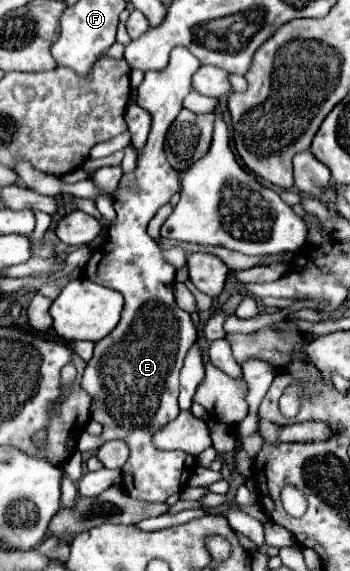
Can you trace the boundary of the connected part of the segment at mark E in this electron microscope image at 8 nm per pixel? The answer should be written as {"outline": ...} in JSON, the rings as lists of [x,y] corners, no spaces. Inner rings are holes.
{"outline":[[[175,47],[171,51],[169,65],[163,71],[147,71],[143,83],[137,87],[137,105],[147,109],[153,117],[151,133],[149,133],[149,139],[143,151],[139,151],[137,167],[129,175],[121,177],[119,189],[115,193],[117,219],[109,225],[109,231],[107,231],[109,239],[101,245],[99,253],[97,251],[91,253],[91,259],[85,265],[85,273],[83,273],[83,277],[87,277],[89,281],[119,291],[125,297],[125,307],[123,307],[123,319],[119,321],[119,325],[107,337],[95,343],[95,353],[93,353],[93,359],[85,367],[81,387],[93,397],[91,419],[103,425],[103,433],[99,435],[99,439],[121,437],[127,441],[131,449],[131,455],[121,469],[123,471],[121,487],[131,497],[151,501],[151,503],[163,503],[173,493],[179,493],[187,485],[187,479],[195,467],[195,459],[191,455],[183,451],[159,451],[151,443],[153,433],[179,415],[179,403],[177,403],[179,371],[183,367],[183,359],[189,347],[197,341],[197,329],[191,321],[191,315],[183,311],[181,307],[177,307],[175,303],[175,295],[173,295],[175,267],[163,259],[159,245],[147,233],[147,225],[157,213],[157,209],[165,205],[179,191],[179,173],[167,163],[163,143],[165,143],[165,133],[169,125],[177,119],[179,111],[183,109],[183,99],[191,91],[191,79],[199,67],[201,67],[199,59],[189,49]]]}

